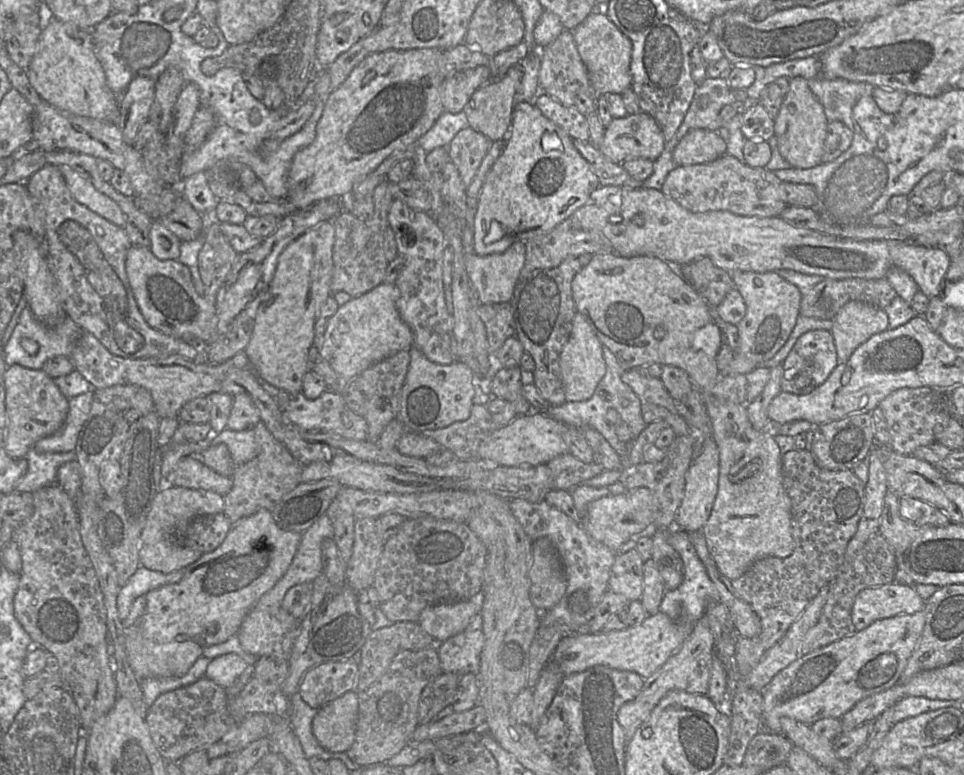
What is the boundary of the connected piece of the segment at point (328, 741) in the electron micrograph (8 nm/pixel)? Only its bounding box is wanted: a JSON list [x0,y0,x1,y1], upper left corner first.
[312,690,357,752]

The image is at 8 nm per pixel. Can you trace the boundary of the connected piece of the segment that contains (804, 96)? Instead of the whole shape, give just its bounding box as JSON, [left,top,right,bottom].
[775,77,828,169]

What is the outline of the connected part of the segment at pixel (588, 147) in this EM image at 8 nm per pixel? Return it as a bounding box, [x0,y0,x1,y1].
[573,140,643,188]

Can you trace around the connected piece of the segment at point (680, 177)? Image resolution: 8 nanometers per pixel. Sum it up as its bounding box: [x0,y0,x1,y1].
[662,154,787,217]

